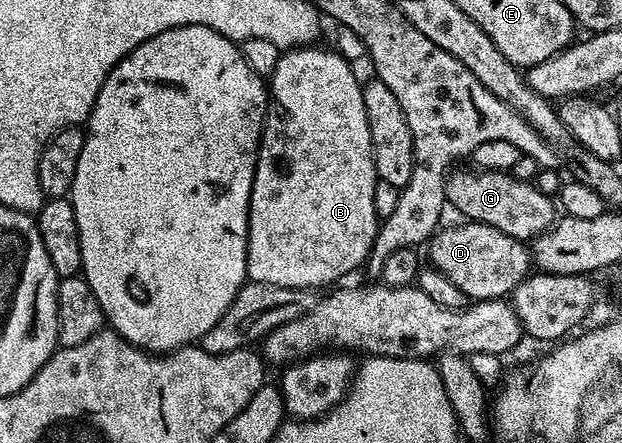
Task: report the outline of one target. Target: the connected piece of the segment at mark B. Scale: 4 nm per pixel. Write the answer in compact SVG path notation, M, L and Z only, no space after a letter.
M298 47L285 51L277 62L277 68L270 77L270 99L268 113L264 116L264 133L260 135L260 153L256 159L256 173L248 207L248 280L262 282L270 286L287 288L310 288L321 290L327 284L351 274L355 268L365 267L365 261L372 253L372 243L376 240L378 217L374 210L374 186L378 179L372 143L370 142L370 122L366 122L366 102L362 102L362 80L352 73L353 65L331 47Z

